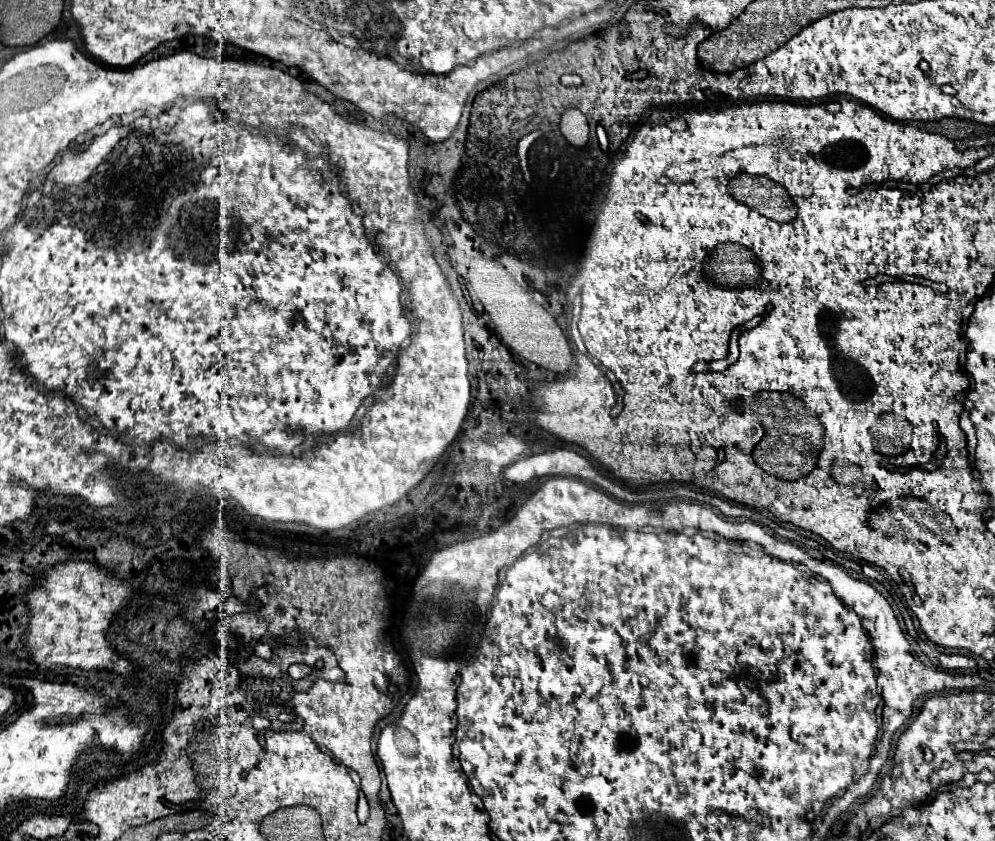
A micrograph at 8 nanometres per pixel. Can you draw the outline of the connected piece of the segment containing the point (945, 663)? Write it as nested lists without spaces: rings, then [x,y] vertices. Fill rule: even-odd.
[[[937,653],[935,663],[943,669],[973,669],[975,659],[959,655],[959,653]]]

